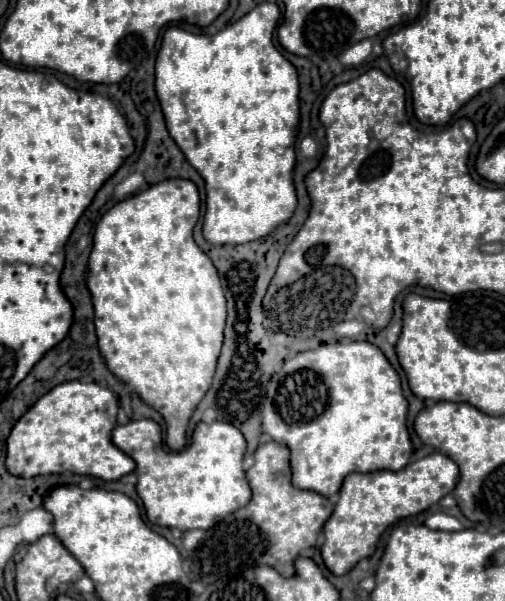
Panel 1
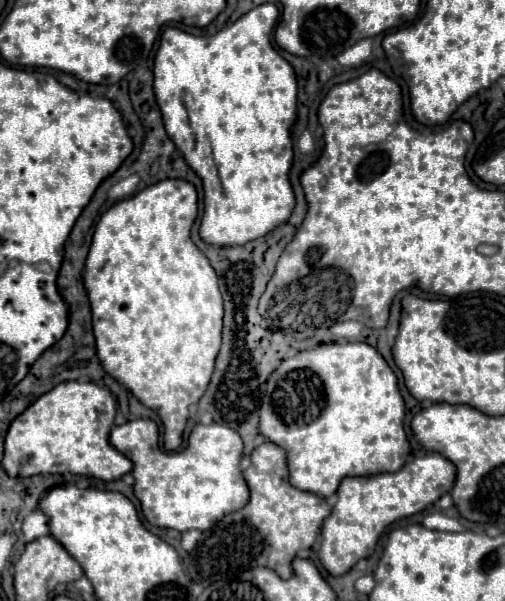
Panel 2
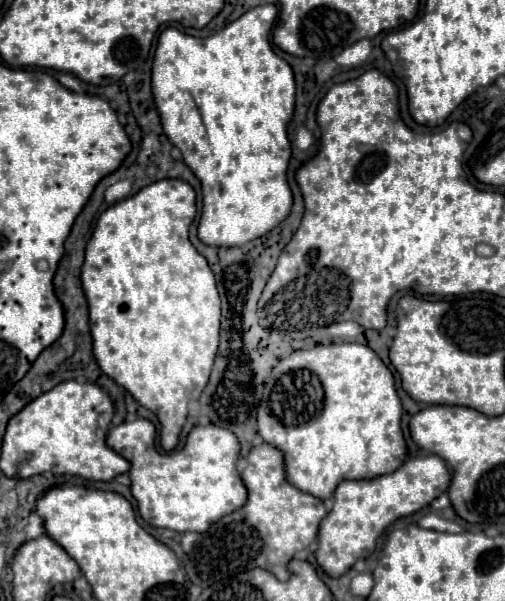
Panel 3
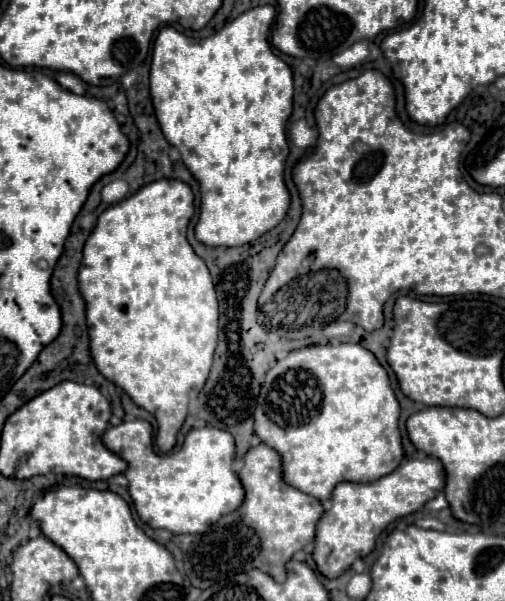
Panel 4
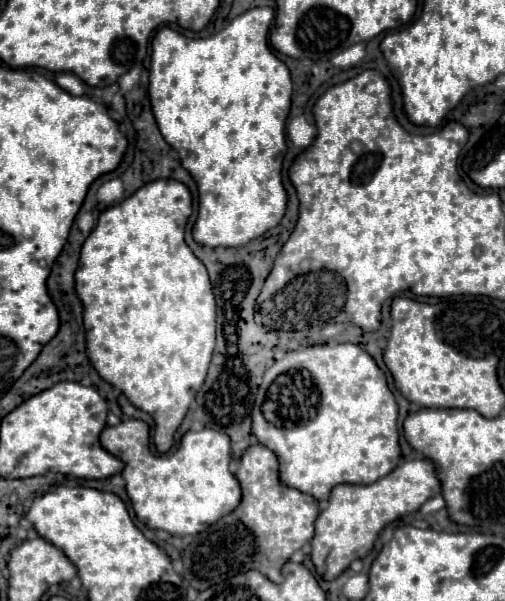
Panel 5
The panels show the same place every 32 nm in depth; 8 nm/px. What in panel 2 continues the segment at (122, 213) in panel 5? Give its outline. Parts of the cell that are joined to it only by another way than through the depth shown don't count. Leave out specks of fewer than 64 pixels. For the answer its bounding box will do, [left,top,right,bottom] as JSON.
[84,178,224,450]

